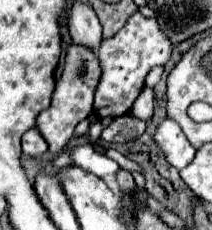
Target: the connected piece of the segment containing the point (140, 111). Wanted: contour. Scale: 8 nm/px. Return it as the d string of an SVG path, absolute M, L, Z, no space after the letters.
M145 86L145 88L141 90L141 94L139 94L139 98L135 100L135 106L133 106L133 110L131 110L131 116L149 122L151 116L153 116L153 98L155 98L153 88Z

